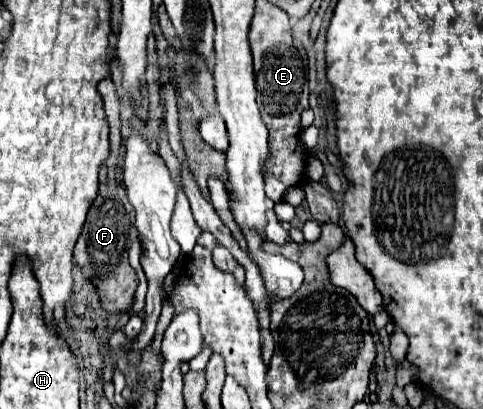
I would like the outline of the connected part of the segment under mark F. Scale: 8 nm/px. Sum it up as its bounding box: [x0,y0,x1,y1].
[73,78,139,314]

